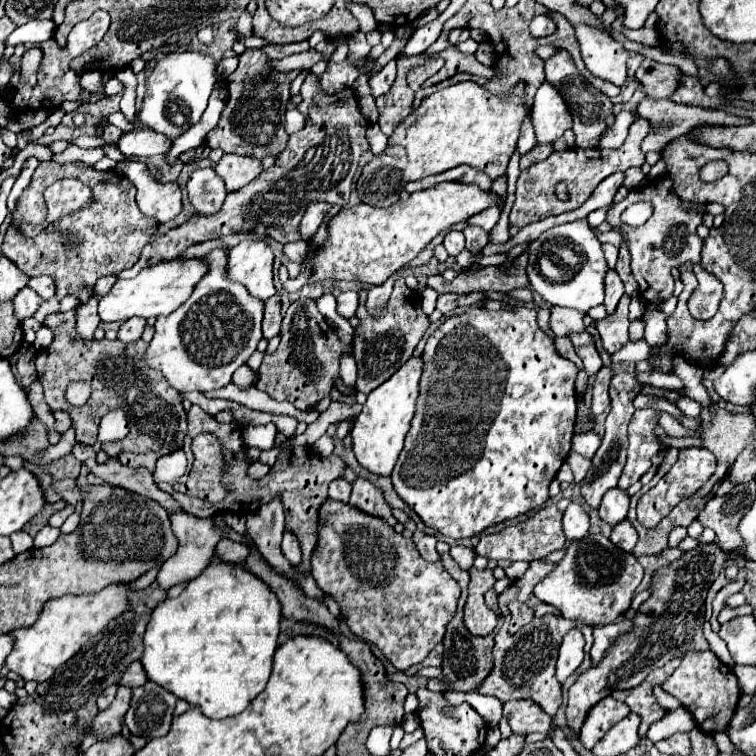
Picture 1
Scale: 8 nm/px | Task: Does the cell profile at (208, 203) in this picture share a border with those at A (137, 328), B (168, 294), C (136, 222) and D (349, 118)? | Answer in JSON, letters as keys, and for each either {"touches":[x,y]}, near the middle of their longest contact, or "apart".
{"A":"apart","B":"apart","C":"apart","D":{"touches":[217,212]}}

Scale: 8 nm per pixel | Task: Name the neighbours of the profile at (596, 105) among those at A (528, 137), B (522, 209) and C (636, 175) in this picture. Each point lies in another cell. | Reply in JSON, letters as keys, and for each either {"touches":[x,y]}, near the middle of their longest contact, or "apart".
{"A":"apart","B":{"touches":[586,147]},"C":"apart"}

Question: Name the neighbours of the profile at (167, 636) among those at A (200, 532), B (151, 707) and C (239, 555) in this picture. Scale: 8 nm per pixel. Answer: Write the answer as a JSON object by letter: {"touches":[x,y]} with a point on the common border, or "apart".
{"A":{"touches":[199,574]},"B":{"touches":[164,688]},"C":{"touches":[229,561]}}

